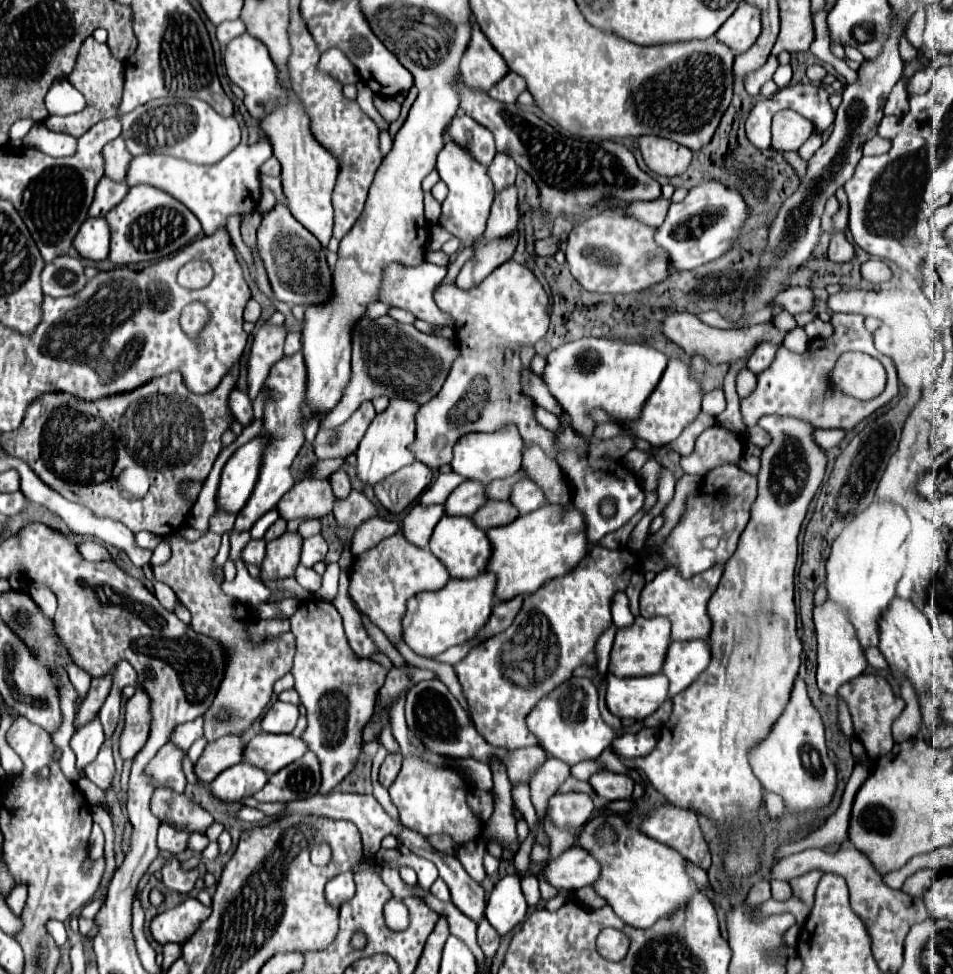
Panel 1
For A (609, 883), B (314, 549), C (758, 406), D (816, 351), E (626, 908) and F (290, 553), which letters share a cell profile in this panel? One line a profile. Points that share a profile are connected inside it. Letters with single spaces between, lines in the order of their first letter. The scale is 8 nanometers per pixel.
A E
B
C D
F

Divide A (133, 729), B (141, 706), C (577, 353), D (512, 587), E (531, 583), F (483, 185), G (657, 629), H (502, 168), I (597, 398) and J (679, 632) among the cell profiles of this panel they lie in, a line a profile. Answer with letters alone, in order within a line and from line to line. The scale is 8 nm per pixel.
A B
C I
D E
F
G
H
J

